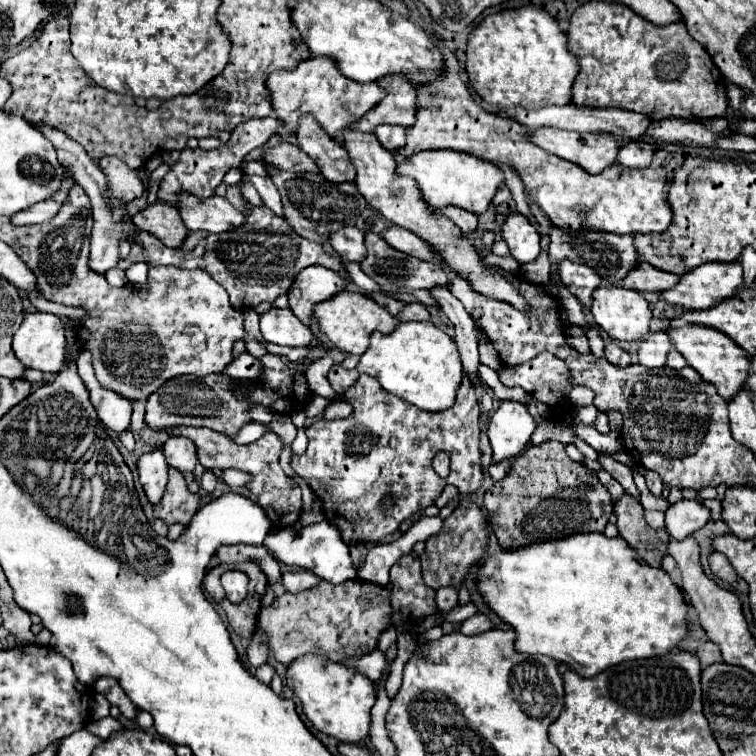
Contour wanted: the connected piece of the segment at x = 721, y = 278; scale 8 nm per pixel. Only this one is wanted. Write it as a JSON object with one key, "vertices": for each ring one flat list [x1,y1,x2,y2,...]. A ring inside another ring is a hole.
{"vertices":[[710,262,710,264,702,264,694,270,690,270,690,274,680,276,678,284,674,288,668,288,660,294,660,298,664,302,668,302,670,306,680,306,684,310,706,310,710,306,714,306,716,302,730,298,736,294,736,288,742,286,742,266,738,262,730,262,730,264,720,264,720,262]]}

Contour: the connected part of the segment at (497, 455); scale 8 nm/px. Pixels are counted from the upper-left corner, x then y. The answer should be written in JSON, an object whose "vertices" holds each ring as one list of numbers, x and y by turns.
{"vertices":[[502,402,488,426,492,462,502,462,518,456,528,446,534,430,536,422,524,404]]}

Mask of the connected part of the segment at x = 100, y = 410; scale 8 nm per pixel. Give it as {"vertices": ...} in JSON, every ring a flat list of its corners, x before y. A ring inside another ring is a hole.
{"vertices":[[84,350,78,356,76,366,78,366,78,374,80,374,82,382,86,384,88,392,90,392,90,400,92,400,92,404,96,408,96,414,102,420,102,424,116,434,128,430,130,416,132,416,132,402,122,398,120,394,114,394,112,390,102,390,100,388,96,376,92,372,92,360,90,360,88,350]]}

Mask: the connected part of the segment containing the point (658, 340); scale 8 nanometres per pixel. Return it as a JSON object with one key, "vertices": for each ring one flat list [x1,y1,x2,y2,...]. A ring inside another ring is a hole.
{"vertices":[[666,332,648,334,638,346,638,362,646,368,660,368,666,362,670,346,672,344]]}

